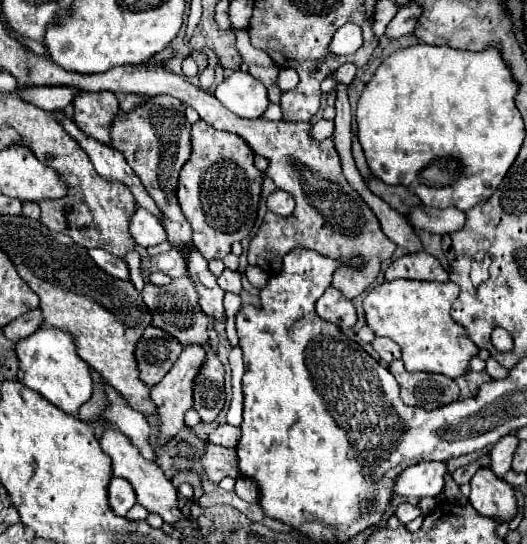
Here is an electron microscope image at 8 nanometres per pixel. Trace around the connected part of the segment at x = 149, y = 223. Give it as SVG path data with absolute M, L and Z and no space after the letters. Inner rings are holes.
M137 208L131 218L131 236L143 248L155 246L155 244L161 244L163 240L167 240L167 234L165 234L159 218L143 208Z

